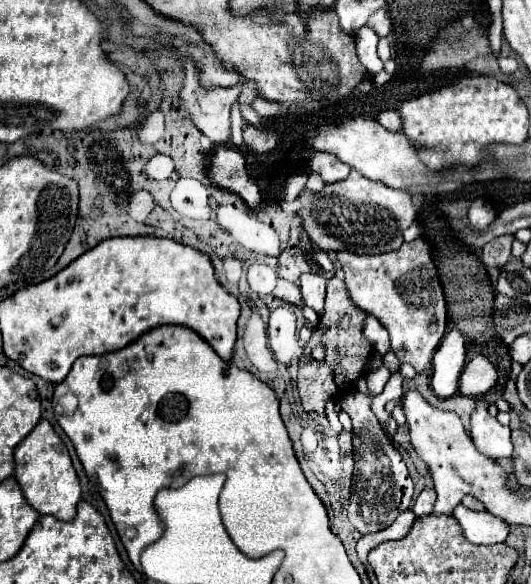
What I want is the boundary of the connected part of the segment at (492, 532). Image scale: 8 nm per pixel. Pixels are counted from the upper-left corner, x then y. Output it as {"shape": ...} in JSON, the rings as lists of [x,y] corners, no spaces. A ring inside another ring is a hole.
{"shape":[[[457,506],[453,516],[461,522],[461,528],[465,532],[465,538],[473,544],[497,544],[505,542],[509,536],[509,524],[497,522],[497,518],[489,512],[473,512],[465,506]]]}

